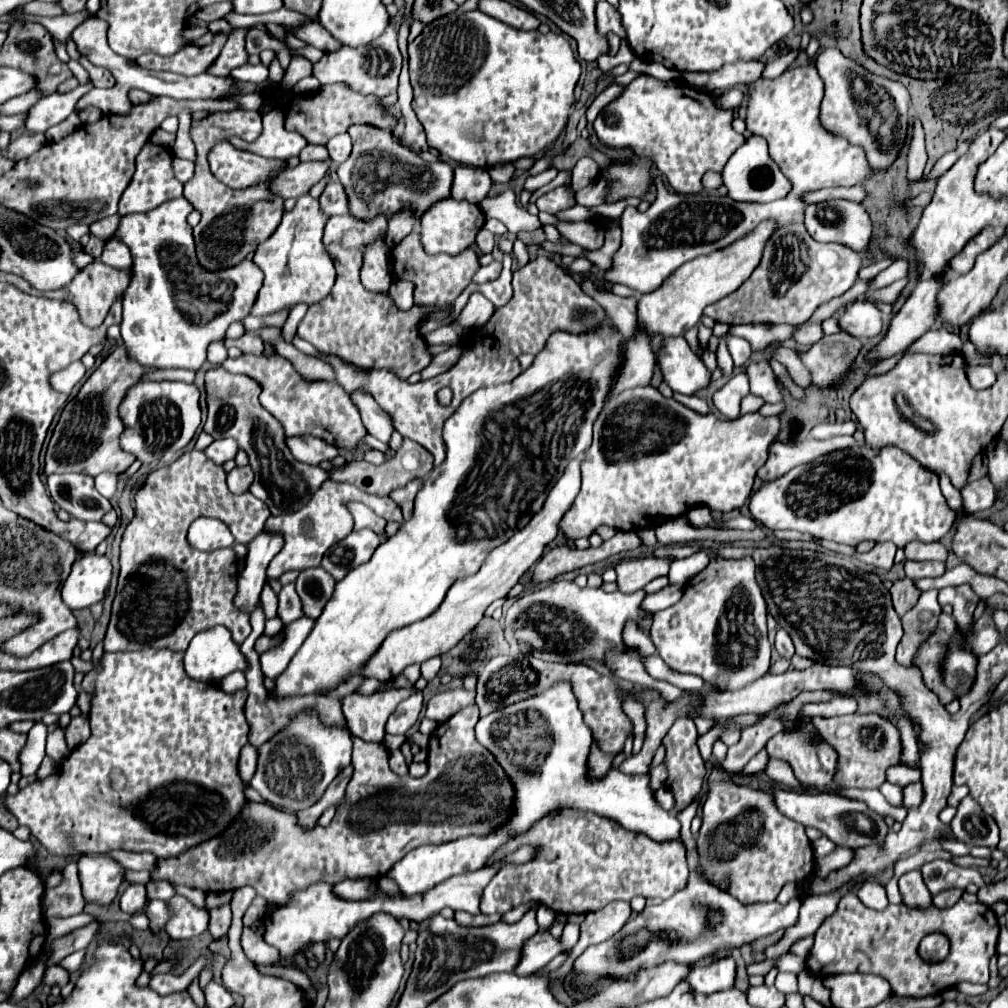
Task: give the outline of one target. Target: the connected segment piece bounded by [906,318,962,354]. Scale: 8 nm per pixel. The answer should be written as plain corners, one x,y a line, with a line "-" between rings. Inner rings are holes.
938,318
926,334
918,338
914,344
910,344
906,354
918,352
950,354
950,352
960,352
960,350
962,350
960,336
952,328
943,325
942,321

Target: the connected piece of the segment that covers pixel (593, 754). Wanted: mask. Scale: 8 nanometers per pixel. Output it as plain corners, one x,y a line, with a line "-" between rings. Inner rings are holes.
592,742
592,750
590,750
590,770
594,772
594,776
604,776
606,770
612,768
614,756
606,756
606,752
602,752
598,748
598,742

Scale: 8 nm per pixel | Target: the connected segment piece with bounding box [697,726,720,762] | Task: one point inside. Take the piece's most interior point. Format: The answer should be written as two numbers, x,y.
705,743

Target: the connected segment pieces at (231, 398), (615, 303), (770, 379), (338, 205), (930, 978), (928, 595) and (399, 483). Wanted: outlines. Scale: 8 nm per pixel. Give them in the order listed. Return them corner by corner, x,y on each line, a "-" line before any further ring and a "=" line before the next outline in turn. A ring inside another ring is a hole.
212,368
206,372
206,404
208,404
208,418
202,426
206,434
210,434
214,440
222,438
234,438
238,442
238,448
244,450
250,458
250,466
256,474
250,494
254,494
258,500
262,500
272,516
296,512
302,508
304,498
308,498
310,492
318,490
322,482
330,478
326,470
320,466
310,466
304,462
298,462
290,448
286,446
282,426
270,412
266,412
260,402
260,384
256,380
250,380
250,376
244,374
232,374
226,368
=
586,280
582,284
582,290
586,294
590,294
598,304
602,304
606,314
612,318
616,328
622,332
624,340
630,340
632,336
638,334
640,326
638,326
638,312
636,312
638,302
636,302
636,298
620,298
620,296
606,292
606,290
596,290
592,280
=
770,360
750,364
750,394
760,396
770,404
782,402
782,392
778,388
776,376
772,372
=
330,182
324,192
320,194
318,198
320,202
320,208
334,216
334,214
346,214
348,212
348,204
346,204
346,194
344,194
344,188
340,182
=
846,894
840,900
838,910
832,916
828,916
818,928
814,948
806,956
806,968
812,976
822,976
822,978
830,974
844,974
844,972
878,974
890,982
894,998
926,998
926,996
942,994
944,990
960,982
988,984
988,964
996,952
996,940
998,940
998,918
988,906
980,902
968,904
964,900
958,900
952,908
944,908
944,910
936,906
908,908
904,904
900,906
890,904
884,912
876,912
866,908
856,894
-
930,932
942,932
950,938
950,954
940,962
924,962
918,956
918,944
=
938,590
922,592
916,606
902,618
904,636
896,650
896,660
902,666
912,666
912,658
918,652
918,646
924,638
928,638
938,622
940,604
936,600
=
404,440
402,448
392,458
388,458
384,464
374,466
374,464
368,464
364,460
360,460
360,462
348,462
346,466
332,470
332,480
334,482
354,484
356,488
360,488
360,490
364,490
368,494
388,496
392,490
406,486
410,480
424,478
432,468
434,468
434,458
430,456
430,452
426,452
426,448
422,448
420,444
416,444
412,440

